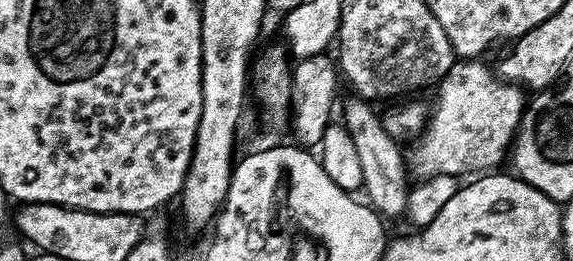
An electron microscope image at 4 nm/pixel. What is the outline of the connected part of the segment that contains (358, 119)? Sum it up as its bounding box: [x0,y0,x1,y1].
[342,98,409,218]

